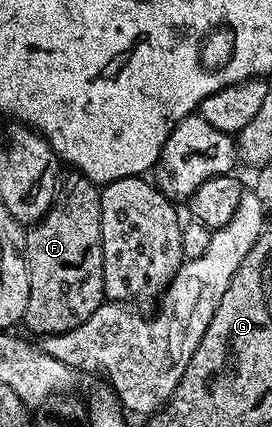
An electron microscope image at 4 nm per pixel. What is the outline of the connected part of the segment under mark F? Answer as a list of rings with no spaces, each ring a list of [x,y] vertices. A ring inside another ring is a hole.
[[[69,173],[46,213],[25,233],[29,296],[23,320],[37,337],[62,335],[83,325],[106,302],[103,285],[101,192],[86,175]]]

